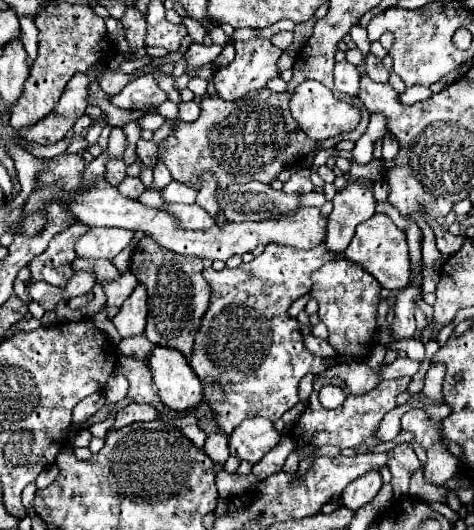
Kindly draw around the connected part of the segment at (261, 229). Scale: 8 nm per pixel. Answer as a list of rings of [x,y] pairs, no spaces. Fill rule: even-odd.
[[[59,154],[51,160],[47,172],[39,176],[37,184],[43,186],[43,184],[51,184],[51,182],[61,182],[63,194],[55,196],[55,198],[69,202],[69,208],[73,210],[73,214],[77,214],[77,218],[89,226],[115,226],[115,228],[127,228],[133,232],[141,230],[143,234],[155,238],[155,242],[159,242],[159,246],[179,252],[179,254],[191,254],[191,256],[211,258],[211,260],[227,260],[233,254],[253,252],[259,244],[267,244],[267,242],[279,242],[279,244],[295,246],[295,248],[311,250],[311,248],[323,244],[325,236],[327,236],[327,216],[323,216],[319,208],[299,208],[295,214],[283,216],[279,220],[243,222],[243,224],[229,222],[223,228],[213,226],[205,232],[179,230],[179,226],[175,226],[175,218],[171,218],[171,214],[167,214],[165,210],[159,210],[159,208],[145,206],[139,200],[123,198],[115,190],[115,186],[107,184],[105,180],[97,182],[91,190],[79,190],[83,168],[85,168],[85,160],[79,154]]]

